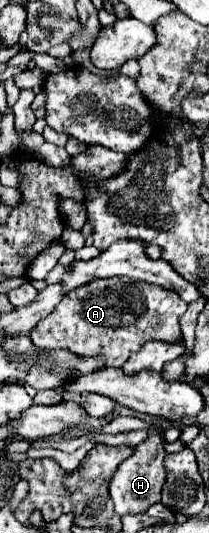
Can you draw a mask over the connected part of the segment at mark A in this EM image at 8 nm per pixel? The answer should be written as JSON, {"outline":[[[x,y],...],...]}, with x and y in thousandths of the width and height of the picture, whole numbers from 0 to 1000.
{"outline":[[[545,518],[440,525],[325,548],[258,585],[172,608],[144,634],[163,649],[211,660],[316,653],[373,668],[498,672],[507,690],[584,690],[612,668],[718,638],[852,645],[871,638],[861,593],[890,582],[900,570],[823,544]]]}

